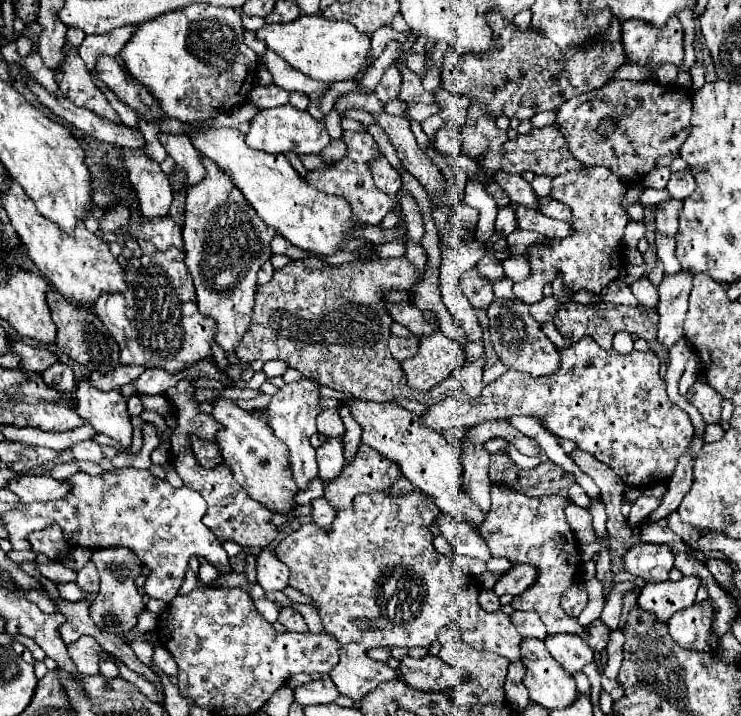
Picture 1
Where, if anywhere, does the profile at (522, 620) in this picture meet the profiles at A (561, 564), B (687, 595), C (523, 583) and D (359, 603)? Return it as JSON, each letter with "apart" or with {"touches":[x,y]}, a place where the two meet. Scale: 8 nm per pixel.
{"A":{"touches":[538,617]},"B":"apart","C":"apart","D":{"touches":[515,627]}}

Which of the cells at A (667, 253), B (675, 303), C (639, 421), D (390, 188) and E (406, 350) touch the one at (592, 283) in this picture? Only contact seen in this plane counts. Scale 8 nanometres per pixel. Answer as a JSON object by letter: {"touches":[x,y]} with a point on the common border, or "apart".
{"A":"apart","B":"apart","C":"apart","D":"apart","E":"apart"}

